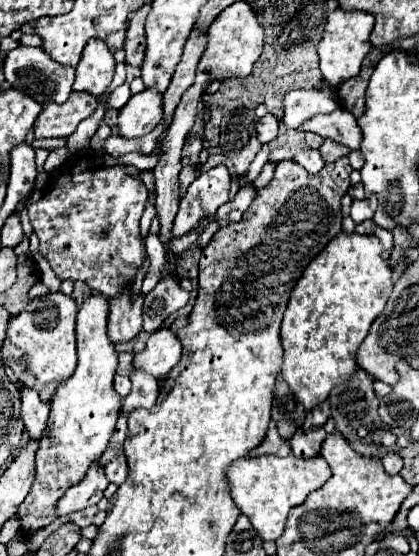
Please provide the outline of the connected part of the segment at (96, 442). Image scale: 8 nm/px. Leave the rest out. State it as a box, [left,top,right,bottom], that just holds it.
[16,291,122,535]

